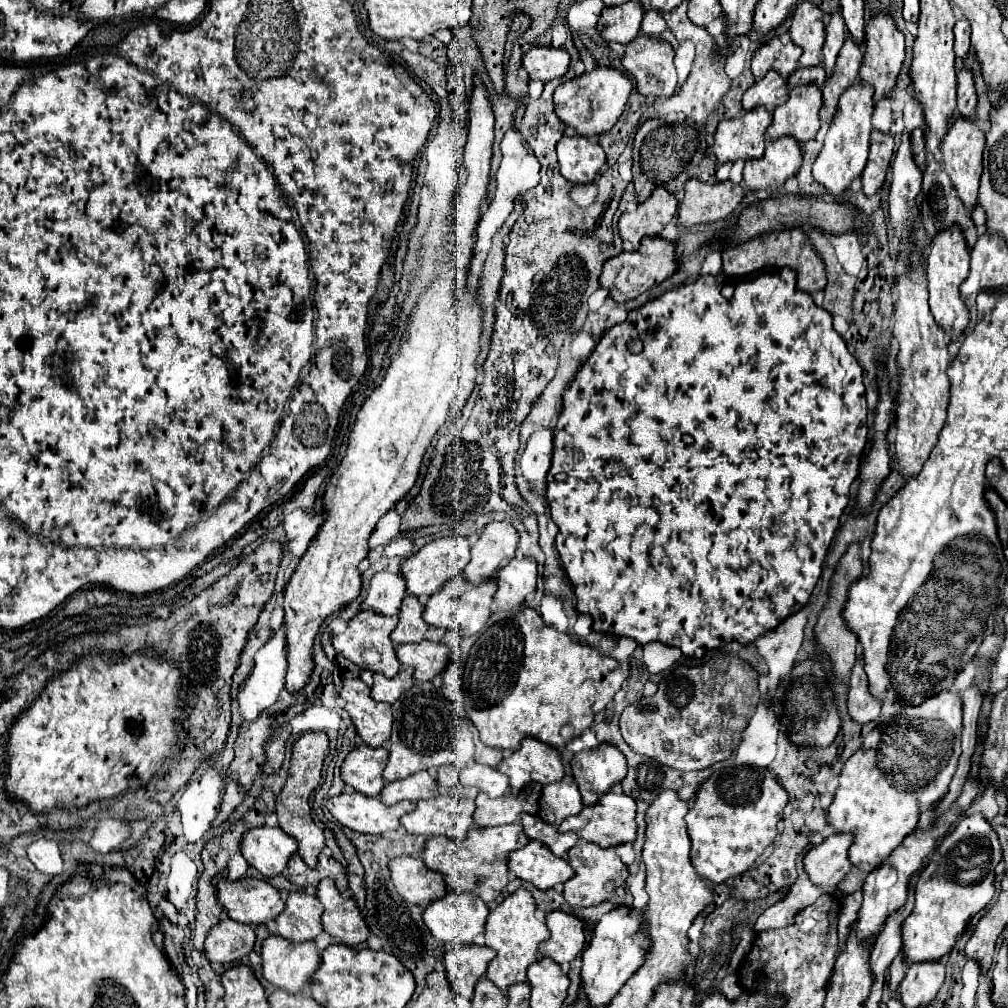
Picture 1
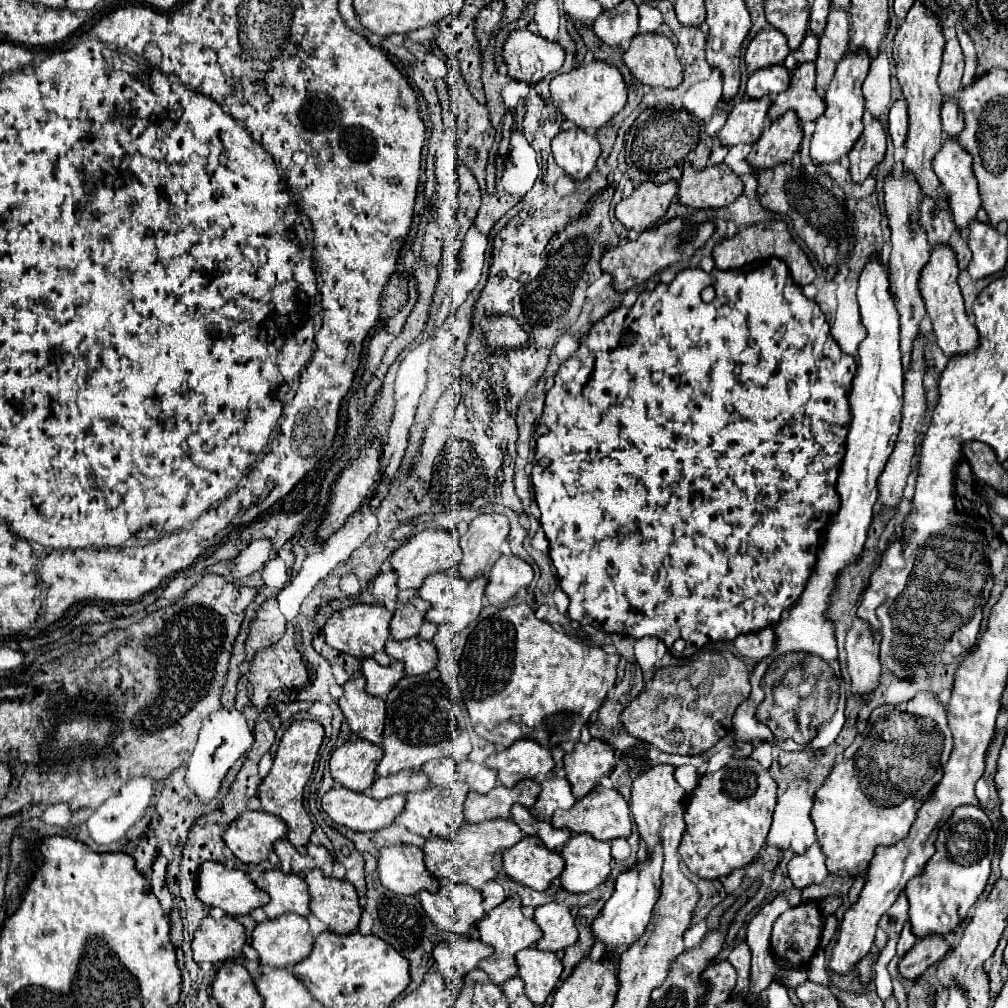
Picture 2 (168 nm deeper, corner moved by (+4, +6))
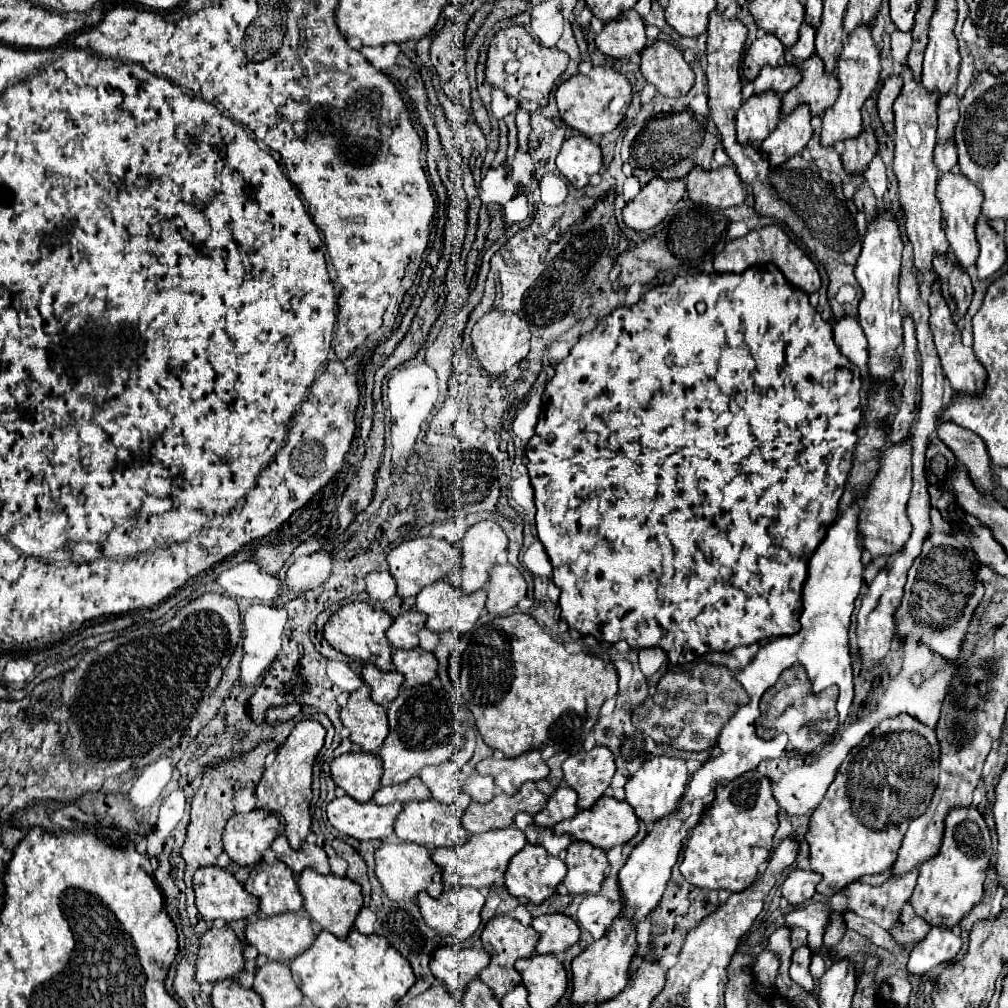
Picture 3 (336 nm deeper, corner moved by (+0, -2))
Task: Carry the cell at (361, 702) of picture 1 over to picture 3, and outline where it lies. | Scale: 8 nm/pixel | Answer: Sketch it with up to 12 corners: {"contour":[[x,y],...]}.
{"contour":[[368,685],[350,693],[340,721],[350,741],[376,753],[388,735],[386,709]]}

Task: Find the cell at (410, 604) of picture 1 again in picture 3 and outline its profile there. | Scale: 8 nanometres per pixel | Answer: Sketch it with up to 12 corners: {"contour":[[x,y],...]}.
{"contour":[[406,611],[386,637],[396,649],[418,647],[426,615]]}

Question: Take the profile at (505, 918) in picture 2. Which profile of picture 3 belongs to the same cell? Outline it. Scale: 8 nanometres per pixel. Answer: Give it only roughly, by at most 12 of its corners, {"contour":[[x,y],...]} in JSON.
{"contour":[[508,915],[492,917],[482,943],[490,965],[480,979],[502,999],[520,985],[514,961],[538,935]]}

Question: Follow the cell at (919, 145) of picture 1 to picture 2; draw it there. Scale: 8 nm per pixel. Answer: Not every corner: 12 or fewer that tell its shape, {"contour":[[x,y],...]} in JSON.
{"contour":[[898,99],[888,115],[888,133],[894,147],[908,137],[908,111]]}

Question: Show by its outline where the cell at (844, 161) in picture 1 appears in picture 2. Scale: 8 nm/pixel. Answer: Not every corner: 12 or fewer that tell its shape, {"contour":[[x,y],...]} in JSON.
{"contour":[[846,55],[816,119],[810,157],[838,163],[862,133],[870,59]]}

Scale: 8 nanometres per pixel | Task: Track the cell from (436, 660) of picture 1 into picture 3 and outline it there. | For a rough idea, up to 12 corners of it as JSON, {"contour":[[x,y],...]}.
{"contour":[[422,647],[396,649],[392,663],[404,687],[436,677],[436,657]]}

